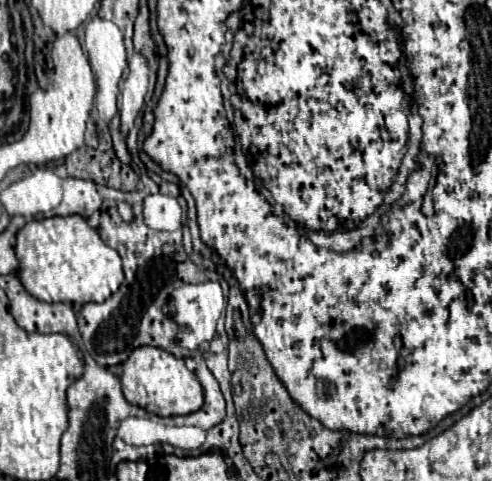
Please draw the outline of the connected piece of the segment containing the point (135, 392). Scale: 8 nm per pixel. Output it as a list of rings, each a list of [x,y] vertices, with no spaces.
[[[138,347],[130,353],[126,363],[122,363],[124,371],[120,375],[122,393],[128,403],[146,409],[148,413],[160,417],[172,415],[188,415],[200,409],[204,403],[204,391],[200,381],[196,381],[194,371],[188,371],[184,359],[174,357],[172,353],[158,347]]]

